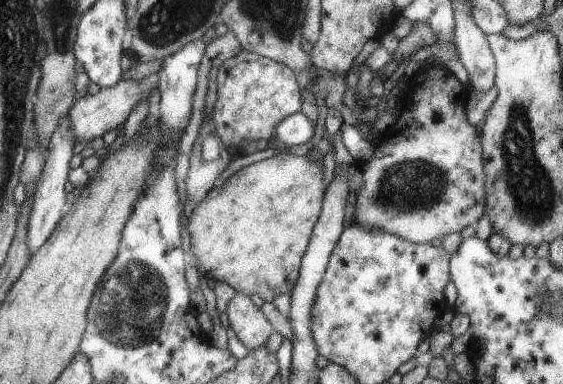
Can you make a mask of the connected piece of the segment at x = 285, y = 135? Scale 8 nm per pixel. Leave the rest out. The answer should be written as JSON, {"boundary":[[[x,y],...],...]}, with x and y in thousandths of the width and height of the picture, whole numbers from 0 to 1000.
{"boundary":[[[528,292],[494,326],[487,365],[513,383],[544,375],[558,354],[561,333],[561,313],[542,302],[538,292]]]}

